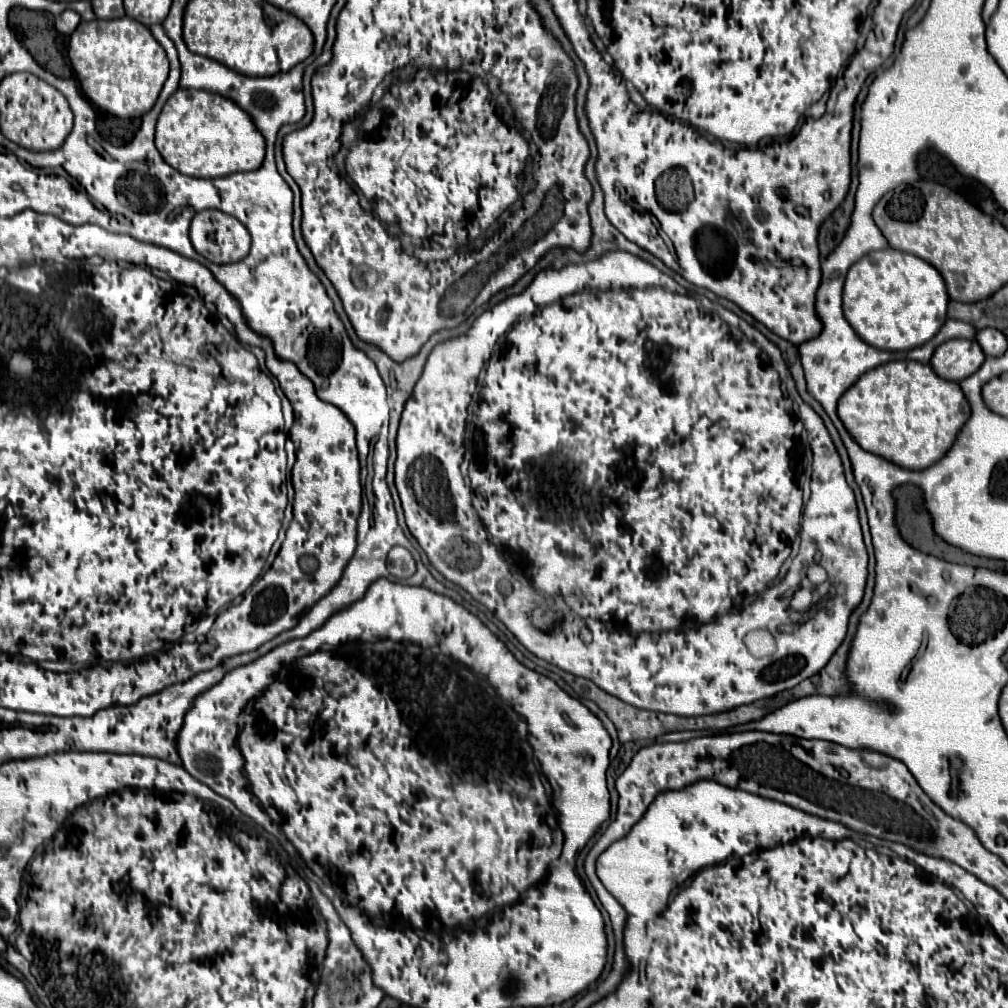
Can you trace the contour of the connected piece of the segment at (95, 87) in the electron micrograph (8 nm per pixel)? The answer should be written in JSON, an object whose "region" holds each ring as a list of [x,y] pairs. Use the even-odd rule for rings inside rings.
{"region":[[[130,17],[80,23],[70,35],[68,57],[84,96],[102,111],[136,119],[150,111],[168,75],[168,59],[150,29]]]}

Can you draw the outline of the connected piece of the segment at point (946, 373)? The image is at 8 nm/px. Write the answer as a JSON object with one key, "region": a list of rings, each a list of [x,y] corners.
{"region":[[[950,339],[934,351],[930,367],[934,369],[934,373],[940,375],[940,379],[962,381],[974,371],[978,371],[984,359],[986,355],[982,353],[976,341]]]}

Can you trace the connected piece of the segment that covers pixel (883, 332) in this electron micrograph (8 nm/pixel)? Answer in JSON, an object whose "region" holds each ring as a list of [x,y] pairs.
{"region":[[[888,247],[864,255],[850,267],[842,291],[842,309],[850,327],[868,345],[882,351],[908,351],[930,341],[944,325],[948,293],[934,267]]]}

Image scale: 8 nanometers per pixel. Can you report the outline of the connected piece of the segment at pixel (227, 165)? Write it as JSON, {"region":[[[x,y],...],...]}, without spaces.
{"region":[[[178,89],[162,107],[156,125],[156,149],[164,161],[188,177],[226,177],[238,171],[254,171],[264,159],[264,141],[250,115],[236,103],[216,93]]]}

